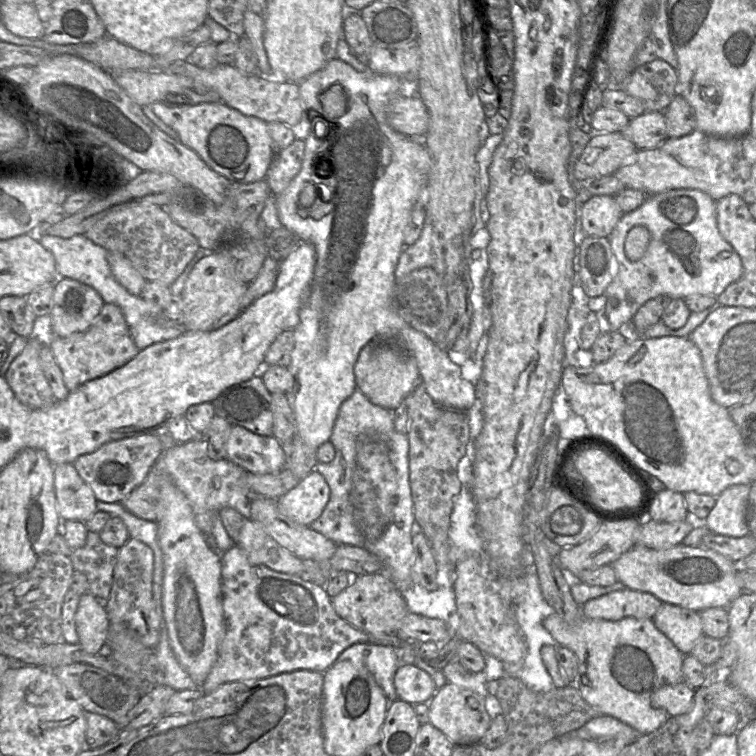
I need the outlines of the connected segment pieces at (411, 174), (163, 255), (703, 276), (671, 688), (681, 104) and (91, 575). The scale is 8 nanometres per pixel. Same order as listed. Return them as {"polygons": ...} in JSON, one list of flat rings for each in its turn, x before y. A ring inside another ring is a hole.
{"polygons":[[[337,57,330,60,323,68,300,82,300,96,303,102,303,109,307,114,310,113,311,130,309,136,305,140,305,155,300,172,284,191,273,196,275,196,278,215,282,226,294,232,302,242,311,243,315,248,317,256,310,291,299,312,300,322,293,330,295,336,295,347,292,353,291,363,287,367,294,378,294,386,292,390,287,393,287,396,296,420,297,432,309,446,315,449,318,449,321,445,329,441,341,404,351,396,356,389,358,389,354,374,354,366,361,350,373,340,394,341,400,347,404,348,408,354,412,355,417,362,420,379,426,391,439,405,460,410,468,410,472,407,476,398,475,386,462,376,460,366,450,360,448,352,444,348,436,345,423,332,411,327,404,319,392,310,390,305,390,296,397,282,394,272,399,257,405,248,405,231,412,209,417,202,421,202,421,193,428,185,432,165,429,151,425,145,416,142,411,137,395,131,388,122,388,114,391,109,391,104,394,103,394,99,401,96,404,88,405,80,399,76,360,73],[333,85,340,85,348,96,347,111,342,117,337,119,328,117,321,103,322,95]],[[140,200,114,207,84,236,108,252,123,255,146,281,156,281,166,286,181,275,200,248,197,239,175,223,164,208]],[[675,189,648,195,646,201,639,208,623,214,608,239,614,254,614,278,605,290,607,302,604,309,604,329,606,330,625,330,631,326,630,322,637,310,648,300,660,295,670,299,685,299,694,294,718,297,743,273,740,256,718,230,716,201,699,190],[637,226,648,229,650,242,643,257,633,262,625,254,625,239,628,232]],[[685,682,665,685,654,692,651,704,654,708,665,710,670,717,676,717,691,709,694,695,694,689]],[[680,94,674,97,663,113,669,138,680,138,696,129,694,110]],[[92,531,87,532,85,545,71,553,74,571,83,573,87,578,87,593,102,602,110,596,117,554,118,548,106,545,99,534]]]}

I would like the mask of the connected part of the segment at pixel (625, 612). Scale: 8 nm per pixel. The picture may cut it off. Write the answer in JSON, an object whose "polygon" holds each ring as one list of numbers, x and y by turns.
{"polygon":[[623,588,587,601,582,606,582,617,586,620,619,621,624,618,653,619,662,602,646,592]]}

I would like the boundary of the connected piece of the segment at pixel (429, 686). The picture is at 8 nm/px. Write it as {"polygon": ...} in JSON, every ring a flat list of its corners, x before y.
{"polygon":[[400,664,394,674,394,686,398,700,411,705,429,703,436,693,433,679,413,664]]}

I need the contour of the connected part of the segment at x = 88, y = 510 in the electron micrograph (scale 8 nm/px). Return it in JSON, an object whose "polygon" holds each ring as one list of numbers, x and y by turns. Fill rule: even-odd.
{"polygon":[[73,463,54,465,54,490,60,525,67,520,86,522,96,512,96,498]]}

